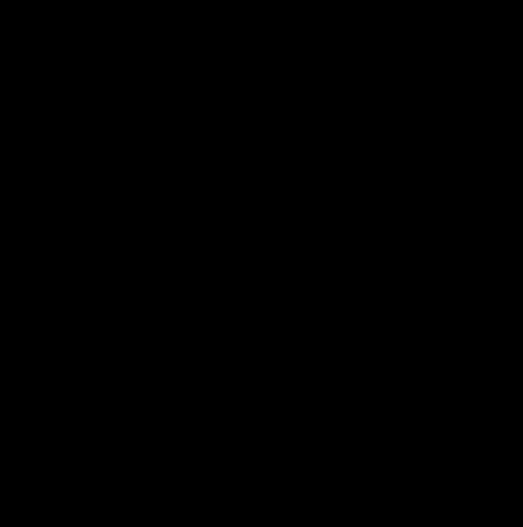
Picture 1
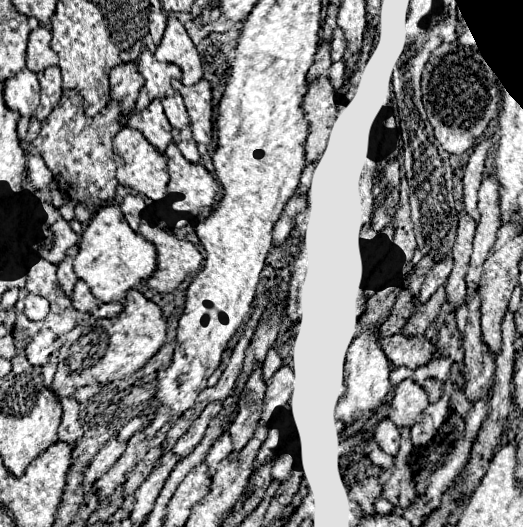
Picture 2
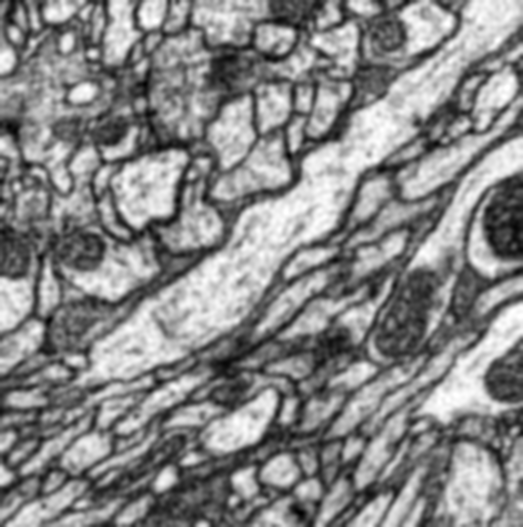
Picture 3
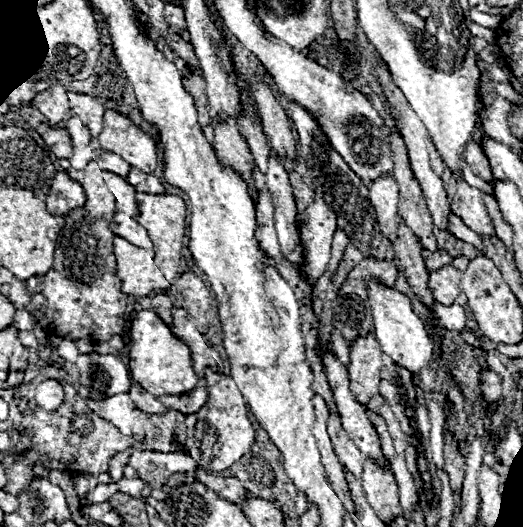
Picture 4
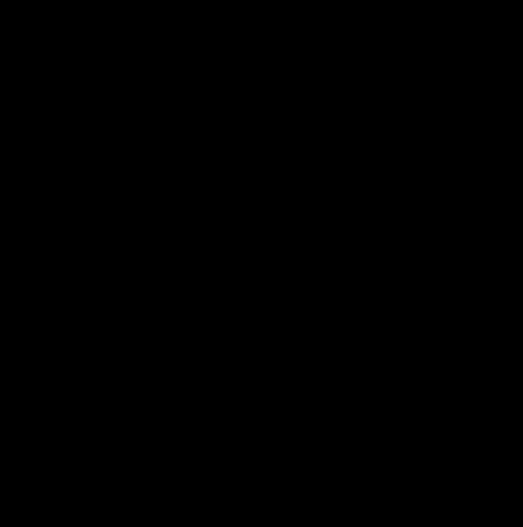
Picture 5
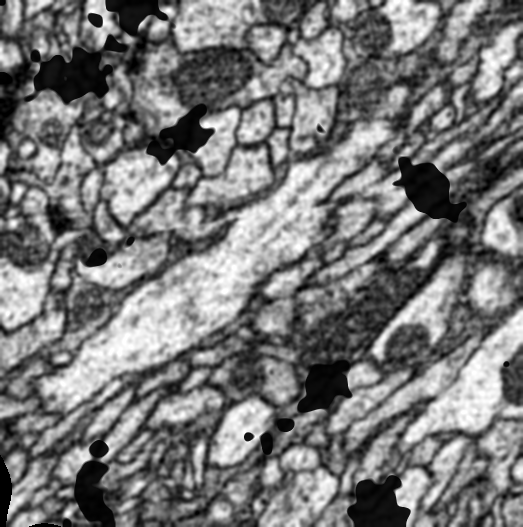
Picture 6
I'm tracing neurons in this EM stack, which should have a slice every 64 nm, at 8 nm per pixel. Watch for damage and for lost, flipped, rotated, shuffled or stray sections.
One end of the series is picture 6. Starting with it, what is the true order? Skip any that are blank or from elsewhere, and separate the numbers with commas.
6, 4, 3, 2

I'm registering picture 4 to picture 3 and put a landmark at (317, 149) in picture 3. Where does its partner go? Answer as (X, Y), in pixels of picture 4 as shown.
(164, 166)

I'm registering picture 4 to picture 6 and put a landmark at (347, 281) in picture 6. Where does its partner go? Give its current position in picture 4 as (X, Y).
(294, 189)

